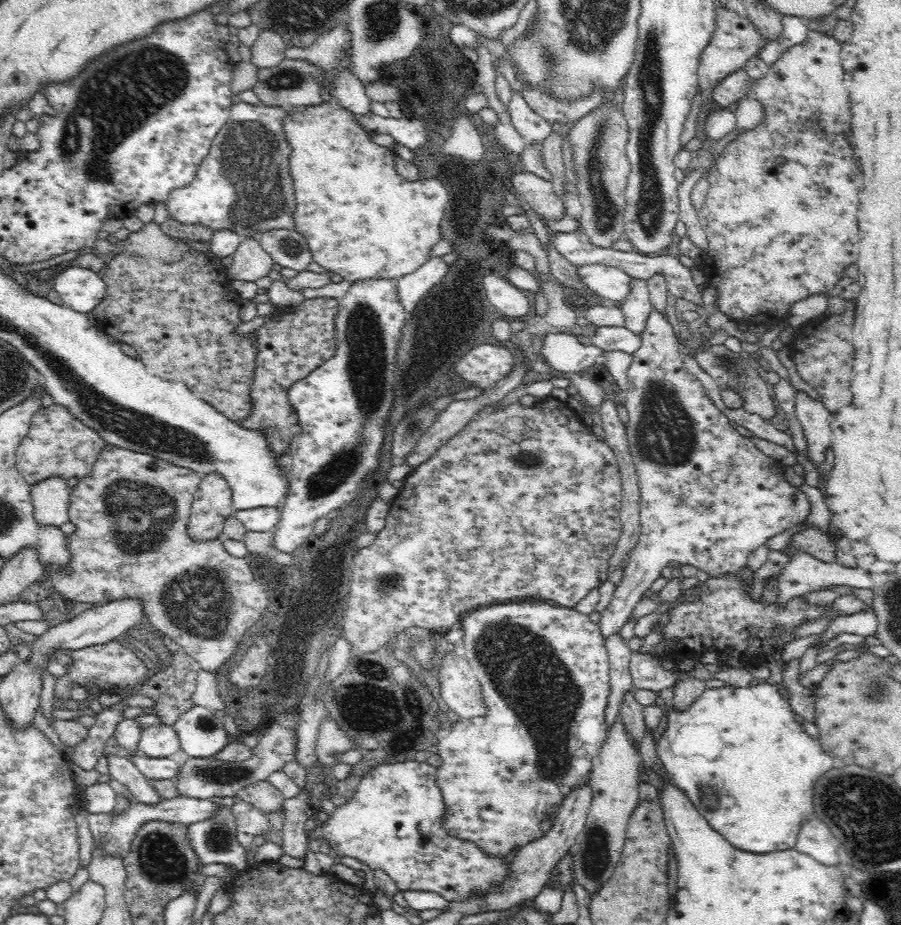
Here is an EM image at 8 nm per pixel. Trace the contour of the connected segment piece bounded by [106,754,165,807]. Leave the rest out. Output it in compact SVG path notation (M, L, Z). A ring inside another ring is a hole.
M108 754L106 759L112 778L126 786L136 801L154 807L165 801L150 783L150 779L138 770L131 758Z

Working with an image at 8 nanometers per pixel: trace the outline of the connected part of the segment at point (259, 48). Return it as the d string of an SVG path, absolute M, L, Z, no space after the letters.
M273 30L264 31L251 46L251 62L259 69L278 66L286 59L284 53L289 47L281 34Z

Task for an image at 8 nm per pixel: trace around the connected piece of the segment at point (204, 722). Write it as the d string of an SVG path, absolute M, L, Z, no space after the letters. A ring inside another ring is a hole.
M194 706L173 725L177 732L181 749L194 758L206 758L216 756L227 744L233 742L228 729L224 728L220 721L219 713L212 712L200 706Z

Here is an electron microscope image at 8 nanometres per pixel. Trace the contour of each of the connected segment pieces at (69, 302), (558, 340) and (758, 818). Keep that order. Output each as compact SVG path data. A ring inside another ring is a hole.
M84 267L68 268L56 276L54 288L66 307L86 314L95 312L107 293L107 284L99 273Z
M552 330L542 342L544 362L560 372L579 373L590 367L600 366L604 362L603 352L596 345L583 344L568 331Z
M761 684L761 686L744 687L725 687L706 689L698 700L693 702L687 710L669 710L667 711L667 721L663 722L660 728L660 739L658 739L658 756L661 760L665 772L669 774L671 783L681 788L687 794L687 797L696 805L700 814L708 820L720 835L736 848L752 854L769 854L777 851L792 850L795 851L797 838L804 820L814 814L814 787L816 781L823 775L840 765L835 759L829 756L819 739L810 737L802 727L802 721L793 712L789 703L780 695L776 685Z

